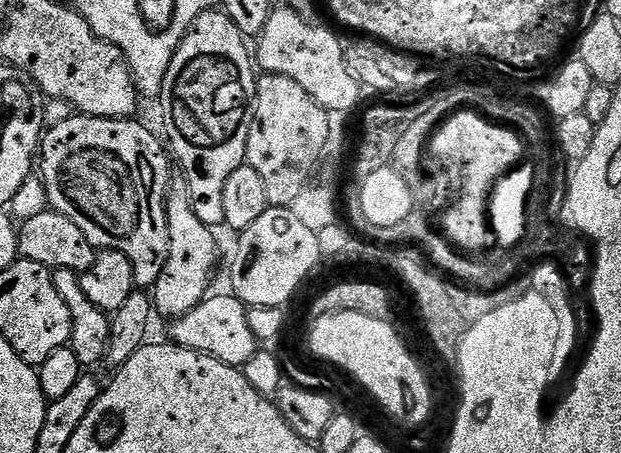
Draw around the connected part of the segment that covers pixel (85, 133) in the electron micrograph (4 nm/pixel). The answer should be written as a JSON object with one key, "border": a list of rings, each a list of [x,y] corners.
{"border":[[[73,116],[49,127],[40,143],[40,177],[48,192],[49,209],[68,216],[99,251],[124,252],[134,269],[134,284],[138,288],[153,288],[160,280],[170,251],[166,194],[170,190],[172,158],[163,139],[159,135],[158,138],[138,120]]]}

